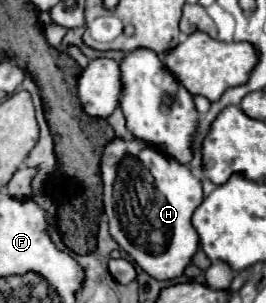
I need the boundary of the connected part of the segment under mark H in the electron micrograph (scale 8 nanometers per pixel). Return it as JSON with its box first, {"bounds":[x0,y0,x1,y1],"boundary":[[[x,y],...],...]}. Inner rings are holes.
{"bounds":[103,137,203,279],"boundary":[[[113,137],[103,149],[103,203],[109,217],[109,233],[131,259],[155,279],[175,279],[189,265],[199,247],[199,235],[191,225],[191,215],[203,201],[201,179],[189,167],[175,163],[157,147],[141,139],[127,141]]]}

